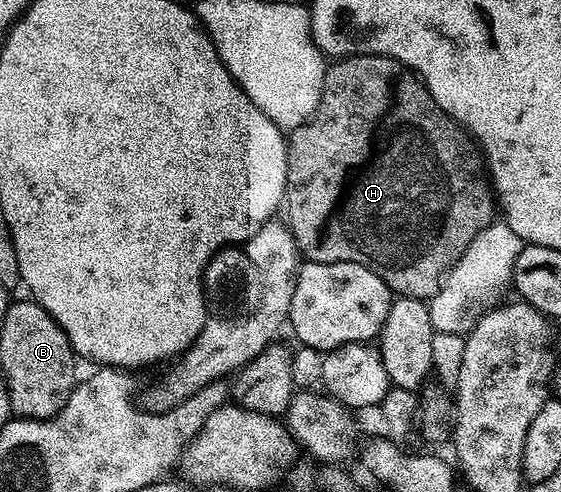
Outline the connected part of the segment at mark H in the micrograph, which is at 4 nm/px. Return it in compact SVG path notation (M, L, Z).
M349 56L339 58L328 67L321 90L321 102L317 110L301 126L289 133L287 142L287 190L285 193L285 223L295 236L300 253L310 263L332 264L333 262L357 262L389 285L396 297L408 296L418 300L431 301L443 285L447 271L469 250L469 242L485 230L497 216L497 197L493 191L485 157L473 137L462 128L429 94L416 73L404 68L388 56Z

